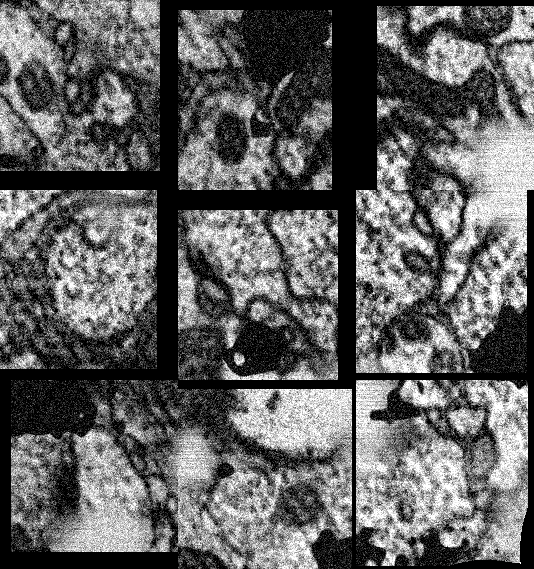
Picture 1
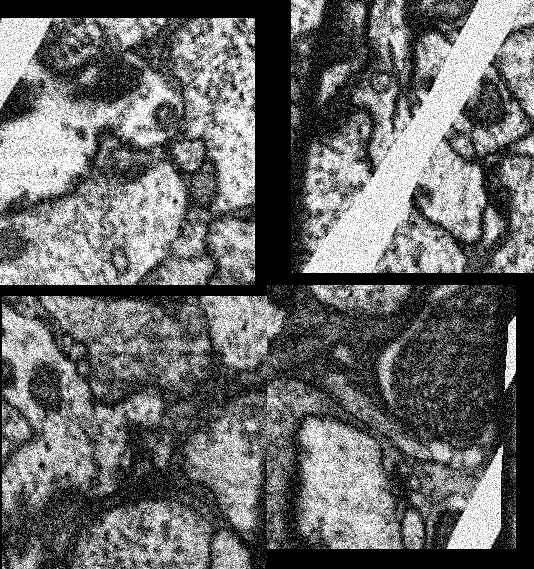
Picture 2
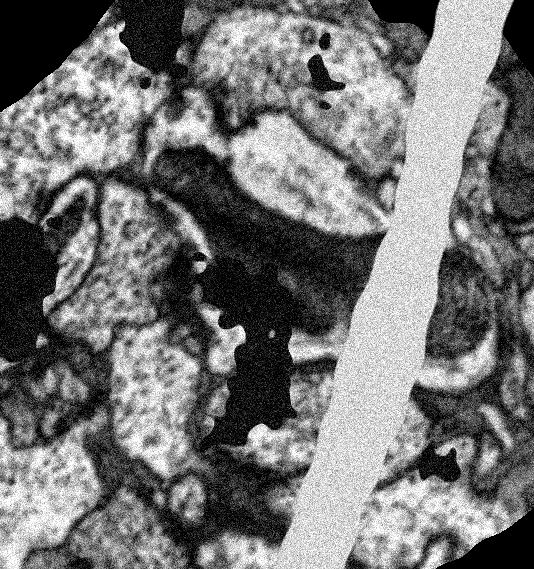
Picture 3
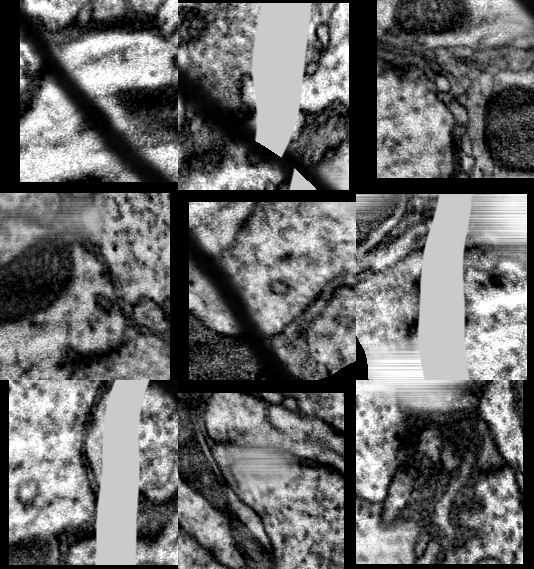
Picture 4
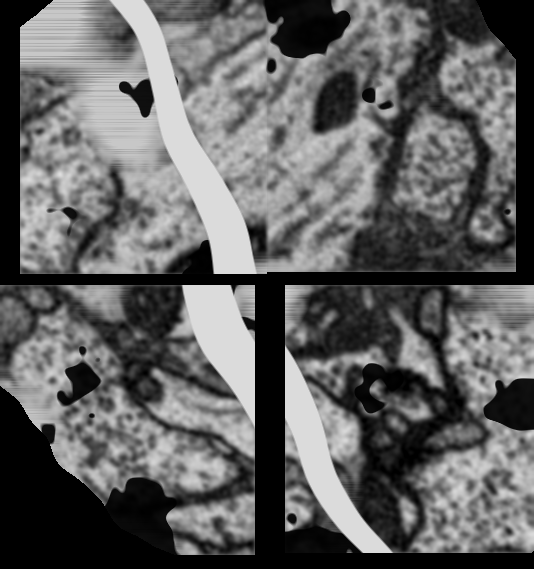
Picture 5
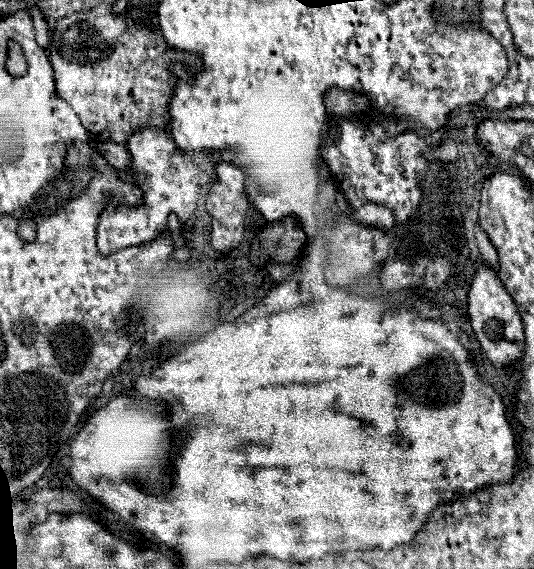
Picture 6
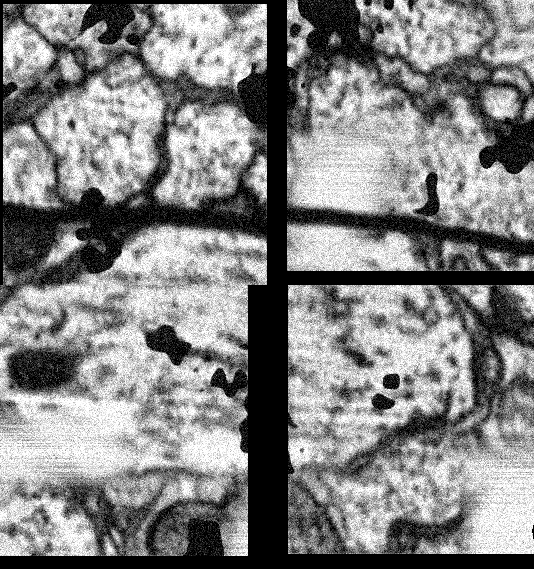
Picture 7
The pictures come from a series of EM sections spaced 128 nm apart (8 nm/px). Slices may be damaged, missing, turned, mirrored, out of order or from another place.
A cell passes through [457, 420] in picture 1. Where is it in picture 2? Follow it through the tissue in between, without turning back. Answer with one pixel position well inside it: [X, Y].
[190, 154]

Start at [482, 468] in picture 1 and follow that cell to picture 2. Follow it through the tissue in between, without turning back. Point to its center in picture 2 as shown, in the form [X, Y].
[203, 183]

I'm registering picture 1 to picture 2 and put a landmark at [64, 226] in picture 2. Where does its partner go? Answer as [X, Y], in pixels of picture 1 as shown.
[344, 495]

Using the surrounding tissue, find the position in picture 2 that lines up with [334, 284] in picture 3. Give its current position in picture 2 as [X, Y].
[472, 368]

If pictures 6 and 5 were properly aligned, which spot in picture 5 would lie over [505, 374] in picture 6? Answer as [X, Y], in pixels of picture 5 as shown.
[102, 341]

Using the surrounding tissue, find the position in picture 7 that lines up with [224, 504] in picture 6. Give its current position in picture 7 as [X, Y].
[134, 405]

